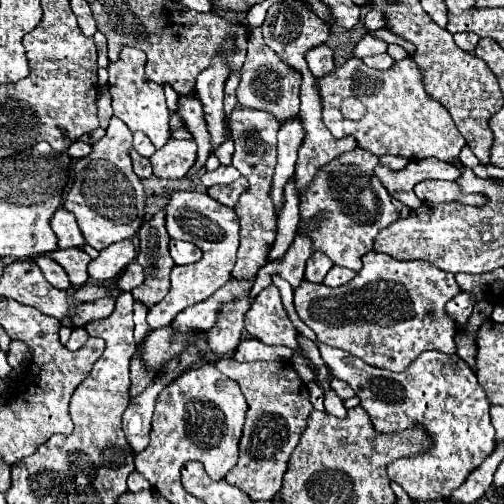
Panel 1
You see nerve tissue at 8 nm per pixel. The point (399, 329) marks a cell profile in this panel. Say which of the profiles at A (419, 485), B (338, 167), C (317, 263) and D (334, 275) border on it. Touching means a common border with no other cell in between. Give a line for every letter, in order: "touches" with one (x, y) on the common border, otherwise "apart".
A: touches (381, 367)
B: touches (362, 260)
C: touches (311, 281)
D: touches (341, 285)

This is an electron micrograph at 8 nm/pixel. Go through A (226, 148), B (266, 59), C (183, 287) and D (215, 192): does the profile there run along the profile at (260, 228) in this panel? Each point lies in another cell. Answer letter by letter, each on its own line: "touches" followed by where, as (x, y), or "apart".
A: touches (233, 142)
B: touches (261, 112)
C: touches (238, 240)
D: touches (244, 190)

